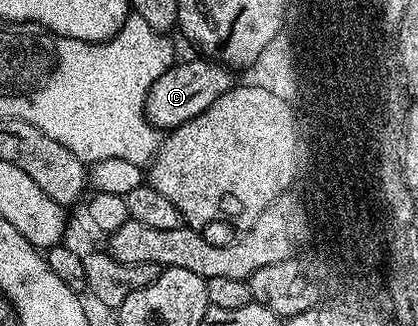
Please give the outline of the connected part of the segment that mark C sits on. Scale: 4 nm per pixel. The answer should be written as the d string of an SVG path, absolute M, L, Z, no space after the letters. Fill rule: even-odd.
M201 60L202 62L182 62L170 66L156 84L148 92L146 101L146 119L164 132L174 130L180 124L200 116L200 112L207 110L224 92L232 88L230 82L231 71L217 60Z

